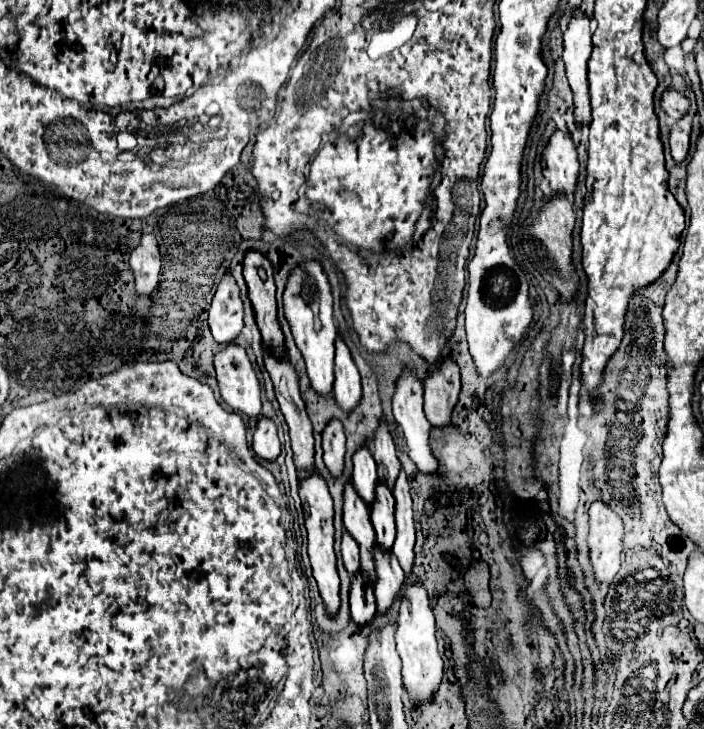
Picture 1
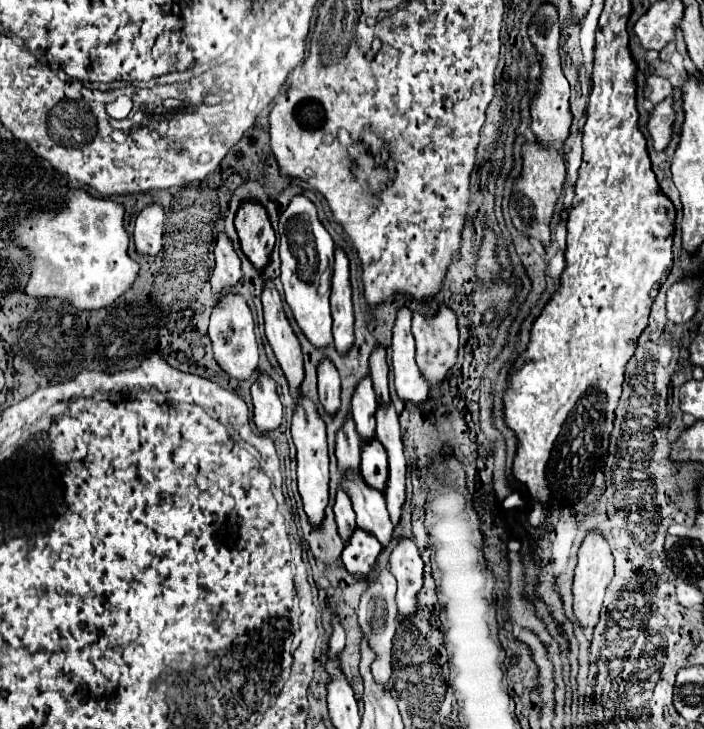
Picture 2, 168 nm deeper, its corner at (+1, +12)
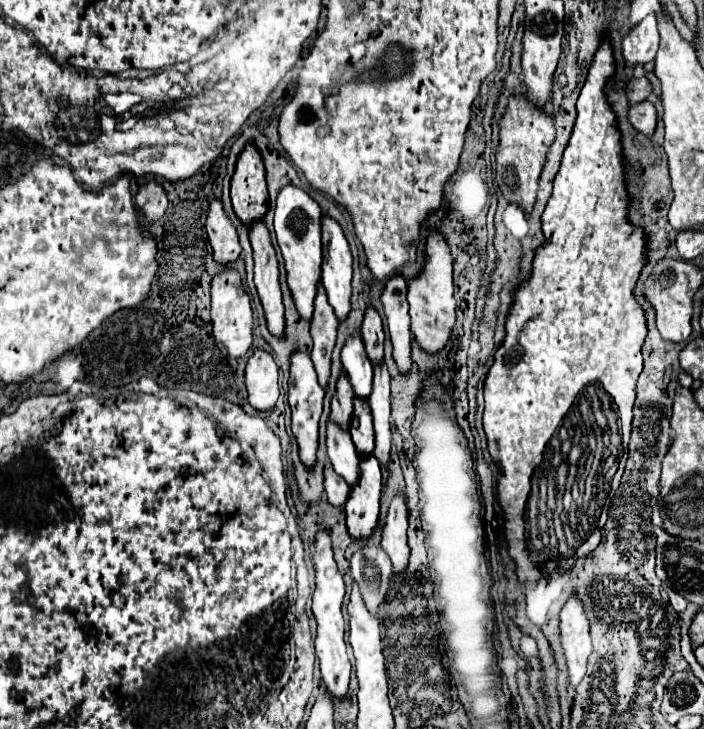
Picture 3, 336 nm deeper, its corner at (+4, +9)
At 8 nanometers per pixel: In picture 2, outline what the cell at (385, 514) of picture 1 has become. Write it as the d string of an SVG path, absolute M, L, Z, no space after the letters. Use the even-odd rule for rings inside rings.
M378 438L362 442L362 462L360 462L360 472L372 488L382 488L386 486L386 476L388 476L388 456L386 450L382 448Z

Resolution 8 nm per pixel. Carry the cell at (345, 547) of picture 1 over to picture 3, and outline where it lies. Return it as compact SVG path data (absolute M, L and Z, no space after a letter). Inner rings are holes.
M331 465L325 467L325 495L327 495L327 501L337 507L337 509L343 509L345 503L347 503L347 493L349 493L349 487L343 479L339 479L339 475L331 469Z

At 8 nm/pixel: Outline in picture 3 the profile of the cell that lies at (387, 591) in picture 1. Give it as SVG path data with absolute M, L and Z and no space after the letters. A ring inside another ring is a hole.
M331 421L327 423L327 453L335 473L341 475L349 487L355 487L355 483L359 483L359 457L355 445L351 443L351 435Z

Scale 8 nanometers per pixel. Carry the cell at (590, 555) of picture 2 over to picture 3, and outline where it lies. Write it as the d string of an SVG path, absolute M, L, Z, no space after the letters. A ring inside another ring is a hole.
M571 595L561 609L561 643L567 655L569 667L569 683L577 687L577 683L585 675L587 657L591 655L591 621L587 617L585 605L579 595Z

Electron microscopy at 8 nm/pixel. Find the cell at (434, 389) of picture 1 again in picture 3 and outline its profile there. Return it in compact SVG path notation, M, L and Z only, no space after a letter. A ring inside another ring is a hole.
M431 233L427 239L427 263L421 275L409 281L409 315L411 315L411 333L415 343L427 353L439 353L451 339L455 325L455 297L453 297L453 257L441 233Z

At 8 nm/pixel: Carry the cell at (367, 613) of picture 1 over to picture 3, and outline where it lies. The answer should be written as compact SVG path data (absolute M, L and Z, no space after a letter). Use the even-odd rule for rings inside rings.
M375 457L361 461L361 479L357 487L351 489L345 505L345 523L351 539L371 539L377 519L379 519L379 501L381 501L381 469Z

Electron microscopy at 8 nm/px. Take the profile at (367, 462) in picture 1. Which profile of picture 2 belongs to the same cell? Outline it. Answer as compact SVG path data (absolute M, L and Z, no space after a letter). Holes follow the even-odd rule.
M370 376L360 380L352 394L352 416L362 440L370 440L374 436L374 412L376 412L376 392L372 388Z

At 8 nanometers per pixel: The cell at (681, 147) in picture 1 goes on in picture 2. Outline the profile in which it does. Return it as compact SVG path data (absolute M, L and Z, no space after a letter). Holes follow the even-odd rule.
M666 98L654 106L654 110L650 112L648 124L646 124L656 152L664 152L664 148L668 146L670 134L672 134L672 122L674 122L672 98Z

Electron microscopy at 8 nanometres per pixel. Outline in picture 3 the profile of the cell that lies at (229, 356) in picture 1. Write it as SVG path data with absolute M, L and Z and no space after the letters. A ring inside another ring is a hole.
M225 269L211 281L211 321L213 321L213 337L227 349L227 355L233 359L243 357L251 349L251 333L253 333L253 311L251 299L241 285L241 277L237 271Z

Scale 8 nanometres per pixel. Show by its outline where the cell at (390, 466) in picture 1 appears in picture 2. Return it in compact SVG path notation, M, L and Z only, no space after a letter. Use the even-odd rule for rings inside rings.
M376 346L370 354L370 378L374 382L376 398L378 402L390 402L388 396L388 362L386 362L386 350L382 346Z

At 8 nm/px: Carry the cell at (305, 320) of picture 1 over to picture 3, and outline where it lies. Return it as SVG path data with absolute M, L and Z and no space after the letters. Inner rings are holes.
M287 185L277 197L275 209L275 235L285 259L287 285L293 297L293 303L299 315L305 321L311 321L311 307L315 307L315 291L319 291L319 271L323 263L323 245L321 245L321 209L315 199L311 199L303 189Z

